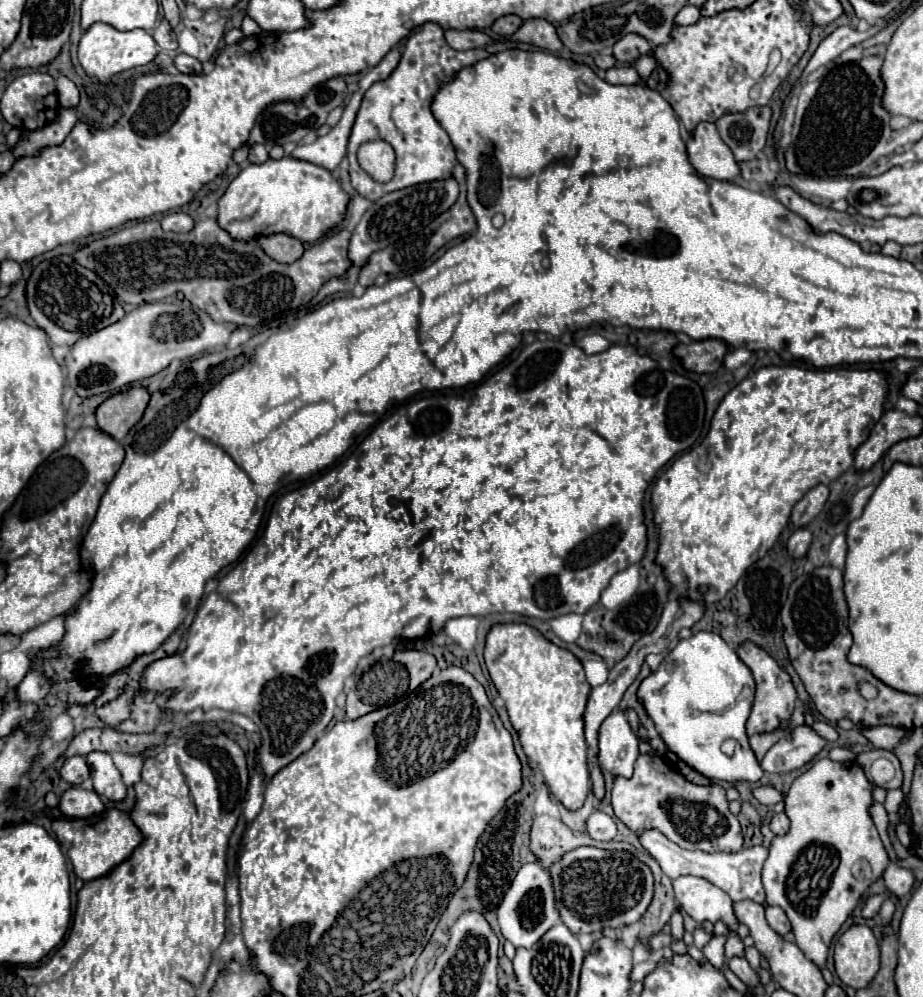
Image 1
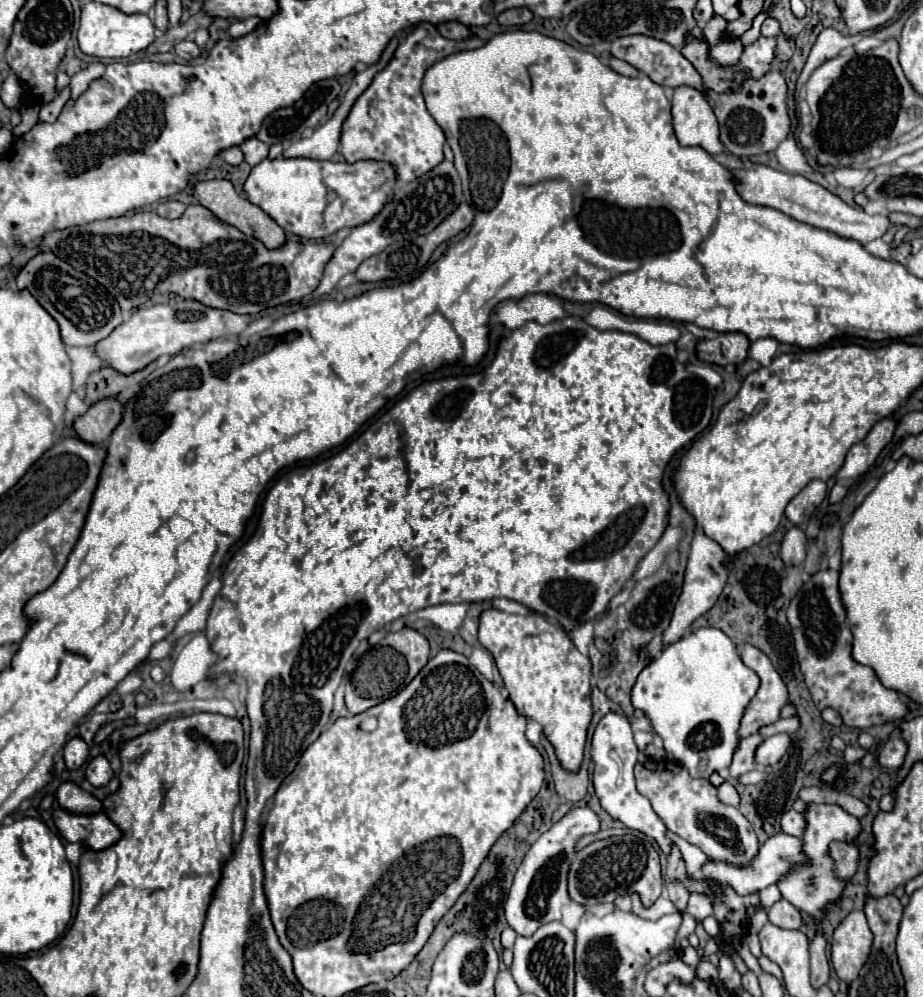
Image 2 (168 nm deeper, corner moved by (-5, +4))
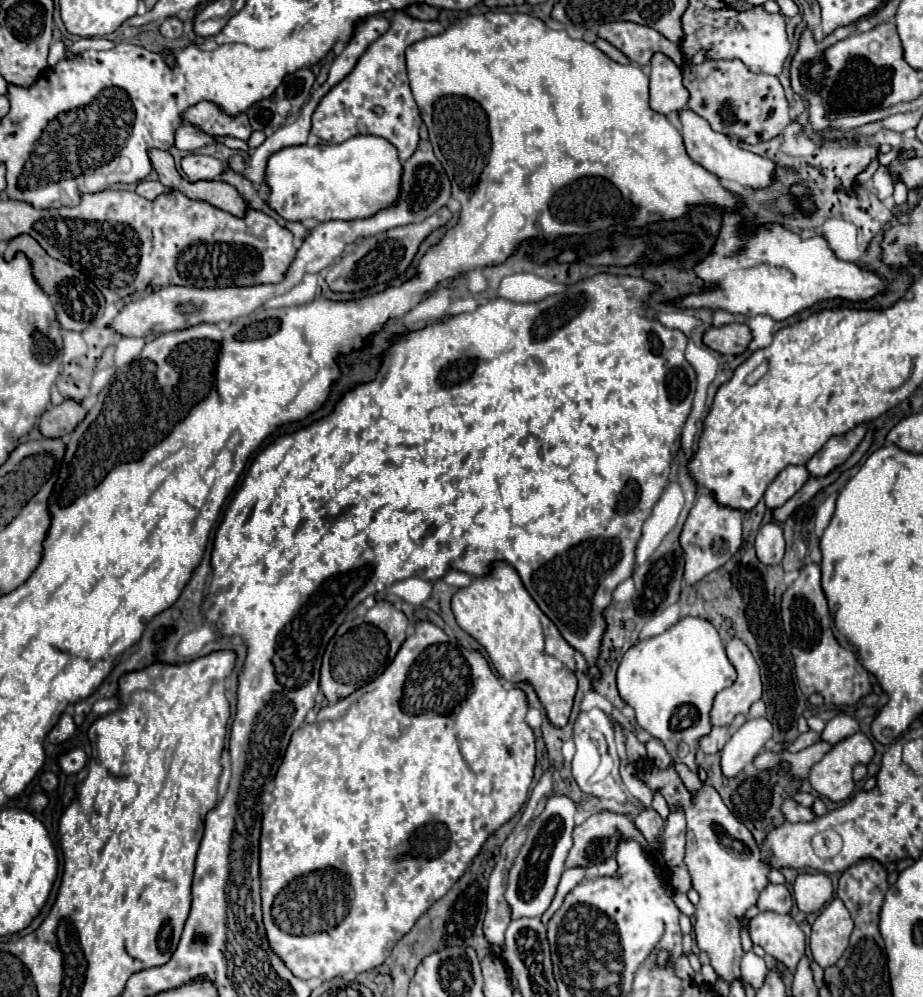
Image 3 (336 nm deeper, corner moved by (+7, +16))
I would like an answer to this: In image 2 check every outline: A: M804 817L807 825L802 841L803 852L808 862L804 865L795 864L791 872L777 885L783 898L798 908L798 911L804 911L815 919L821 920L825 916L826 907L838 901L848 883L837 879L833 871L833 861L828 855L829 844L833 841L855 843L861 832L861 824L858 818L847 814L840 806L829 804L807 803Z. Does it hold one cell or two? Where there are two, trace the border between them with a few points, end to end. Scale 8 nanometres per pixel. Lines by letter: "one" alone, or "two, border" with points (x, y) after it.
A: one

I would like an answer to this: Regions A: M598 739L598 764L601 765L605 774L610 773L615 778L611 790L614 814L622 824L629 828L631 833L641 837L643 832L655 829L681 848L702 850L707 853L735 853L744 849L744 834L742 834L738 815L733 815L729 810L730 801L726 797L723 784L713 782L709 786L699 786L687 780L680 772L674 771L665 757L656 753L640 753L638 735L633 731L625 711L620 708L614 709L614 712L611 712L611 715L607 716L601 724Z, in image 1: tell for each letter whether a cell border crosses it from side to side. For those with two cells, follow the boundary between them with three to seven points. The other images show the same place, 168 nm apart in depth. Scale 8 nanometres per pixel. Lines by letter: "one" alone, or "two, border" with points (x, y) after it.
A: two, border (640, 753), (634, 761), (633, 770), (629, 777), (622, 775), (614, 777)

